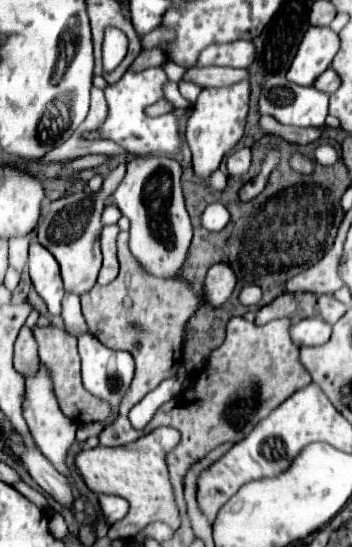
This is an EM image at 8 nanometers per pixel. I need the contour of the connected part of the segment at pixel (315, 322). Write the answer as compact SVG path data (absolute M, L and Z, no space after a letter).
M308 317L290 327L290 337L298 347L322 345L330 339L330 335L332 335L332 325L322 321L322 317Z

